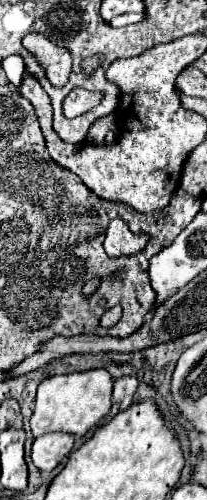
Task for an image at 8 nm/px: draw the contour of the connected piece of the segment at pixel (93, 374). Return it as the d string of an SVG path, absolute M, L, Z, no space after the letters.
M87 370L79 374L45 378L37 388L35 410L31 416L33 436L41 436L47 432L67 432L73 436L85 436L87 432L95 430L97 424L111 410L111 388L113 380L107 370Z

